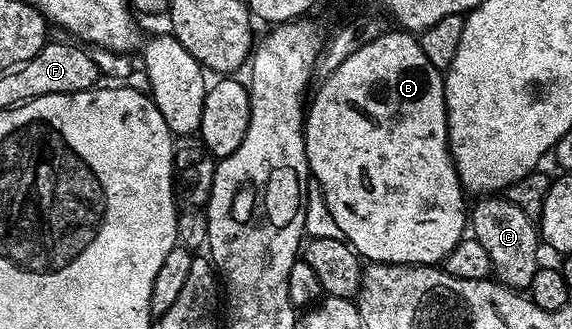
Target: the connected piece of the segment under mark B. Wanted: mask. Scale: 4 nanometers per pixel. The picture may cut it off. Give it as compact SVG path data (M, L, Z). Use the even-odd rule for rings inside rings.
M404 30L397 32L382 31L371 42L359 46L339 70L324 77L317 94L312 95L305 114L305 153L309 163L312 179L321 187L323 198L327 202L327 210L331 210L331 218L339 226L342 237L350 248L369 264L415 264L418 266L437 266L452 254L457 243L467 232L467 193L461 187L457 177L457 166L449 152L449 127L447 126L447 110L445 109L445 77L442 69L431 66L427 54L423 54L420 39Z

